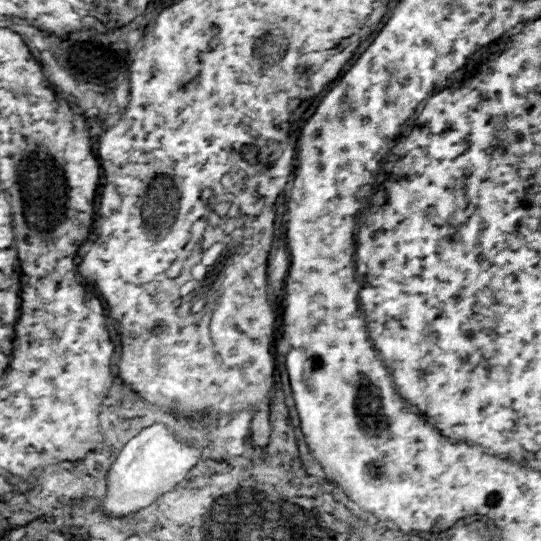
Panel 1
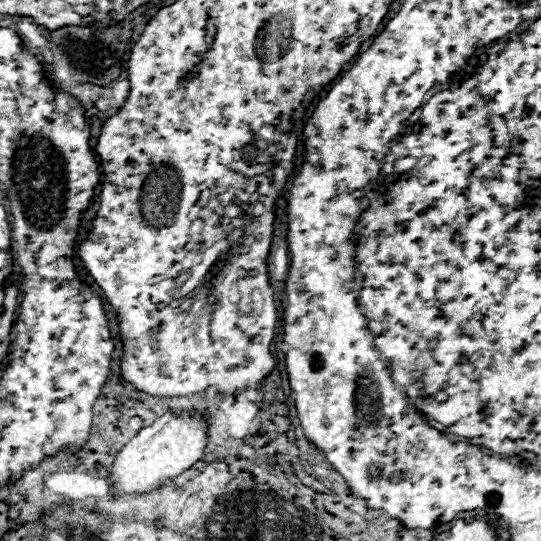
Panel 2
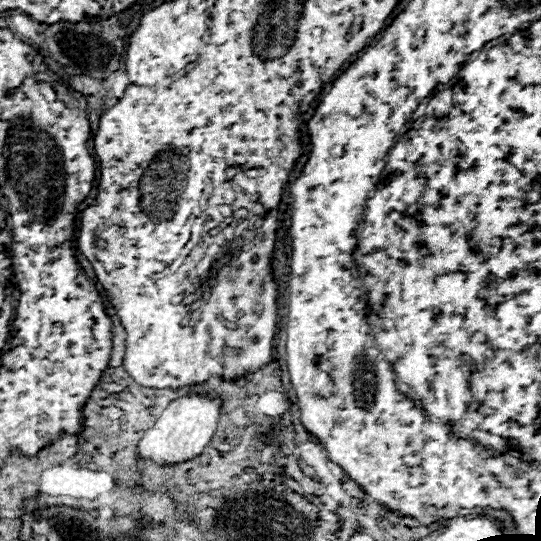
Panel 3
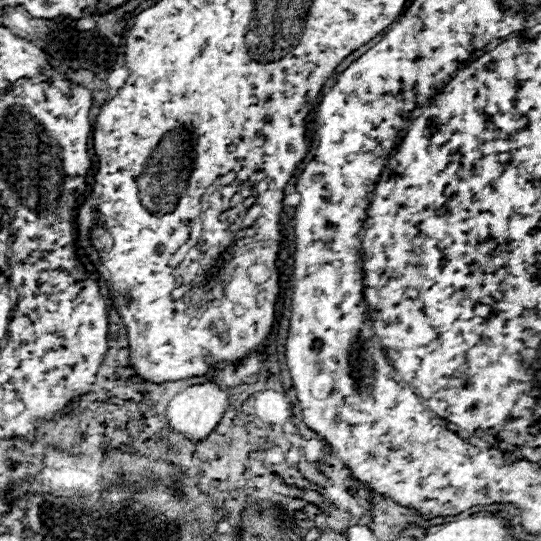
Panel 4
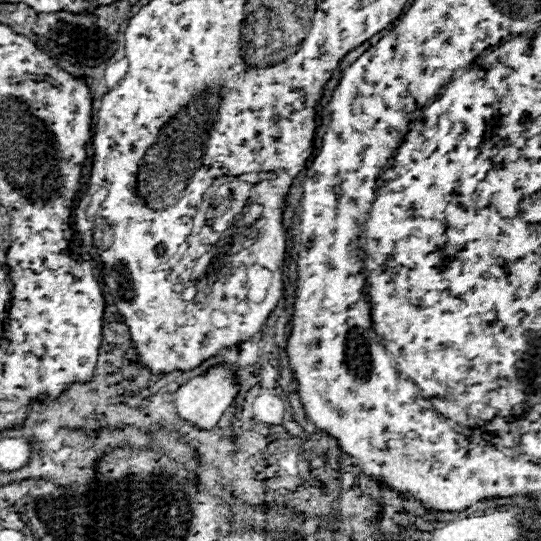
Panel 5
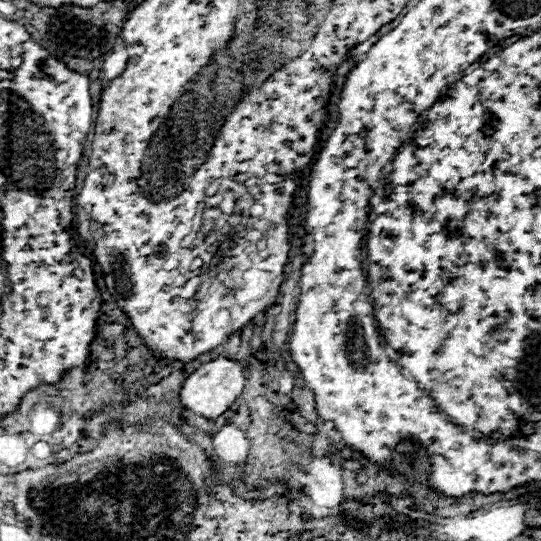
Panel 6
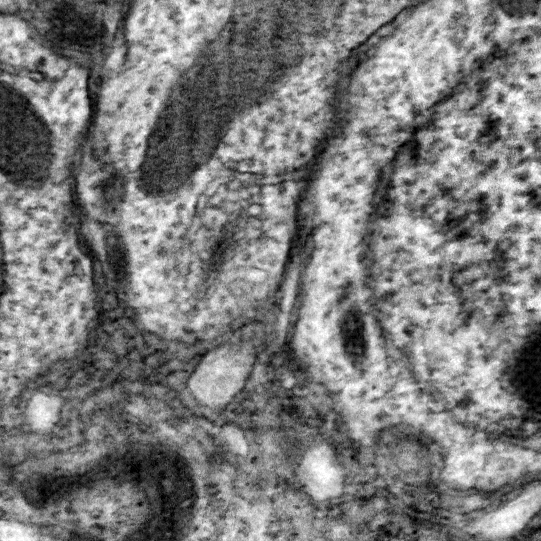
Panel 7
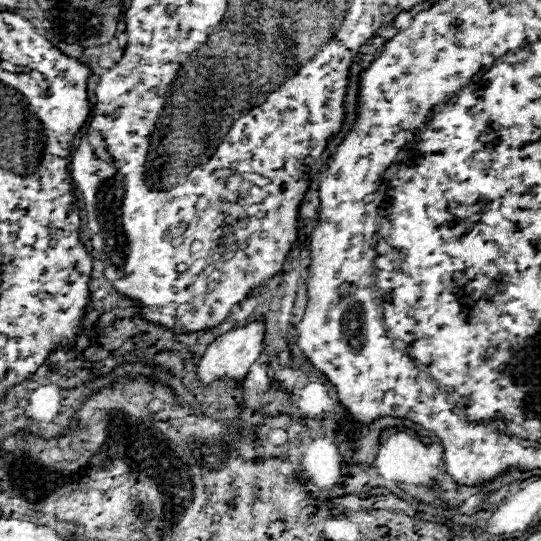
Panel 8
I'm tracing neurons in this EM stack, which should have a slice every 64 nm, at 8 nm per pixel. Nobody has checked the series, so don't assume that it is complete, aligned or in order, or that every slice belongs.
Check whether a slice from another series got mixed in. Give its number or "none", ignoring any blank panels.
none

